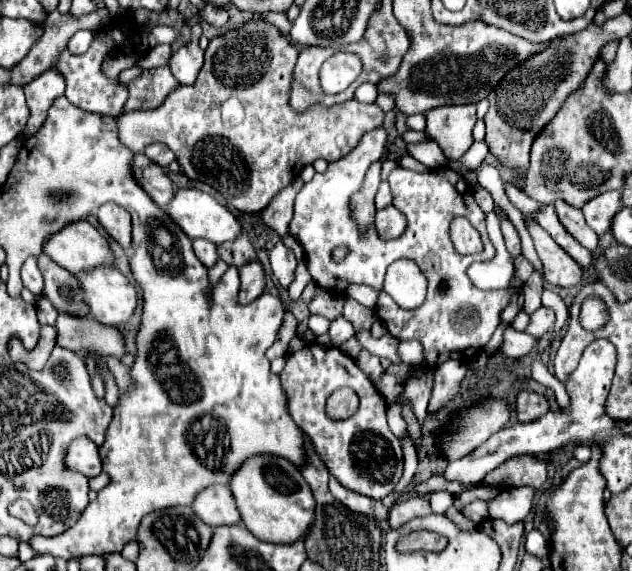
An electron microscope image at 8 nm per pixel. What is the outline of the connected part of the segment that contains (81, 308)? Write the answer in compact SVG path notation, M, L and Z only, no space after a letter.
M40 254L38 260L44 276L44 296L56 306L56 310L86 316L88 308L82 302L82 290L76 276L58 266L46 254Z

